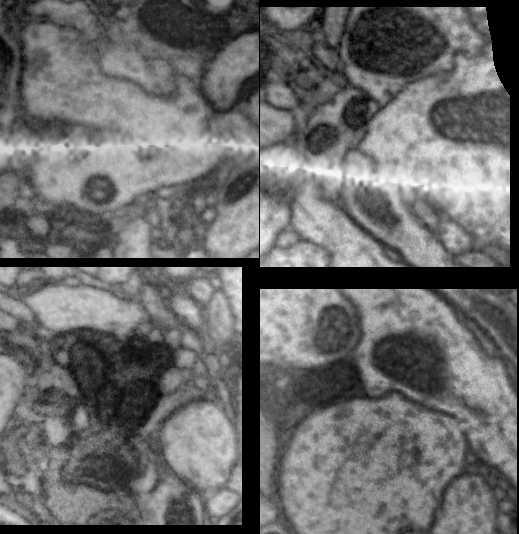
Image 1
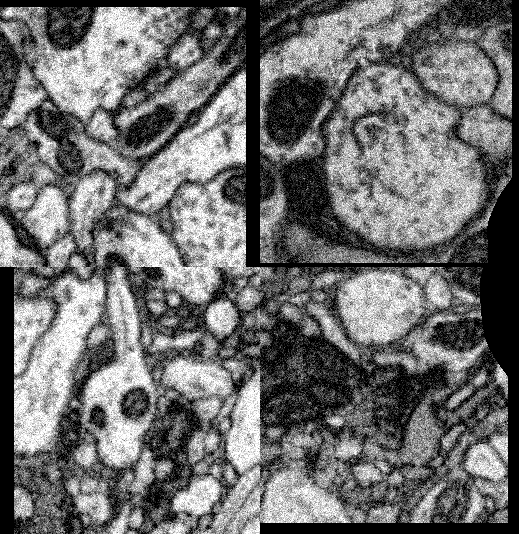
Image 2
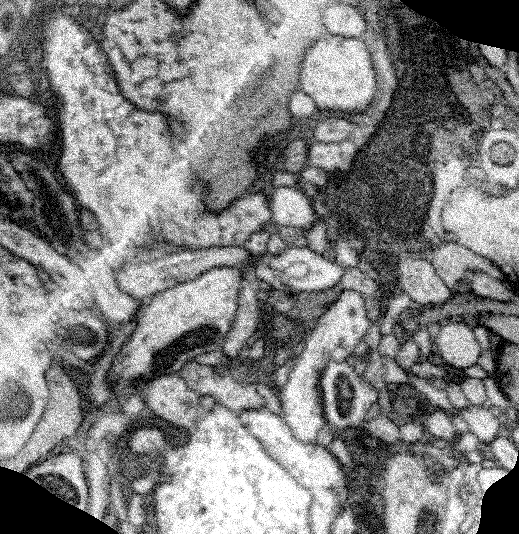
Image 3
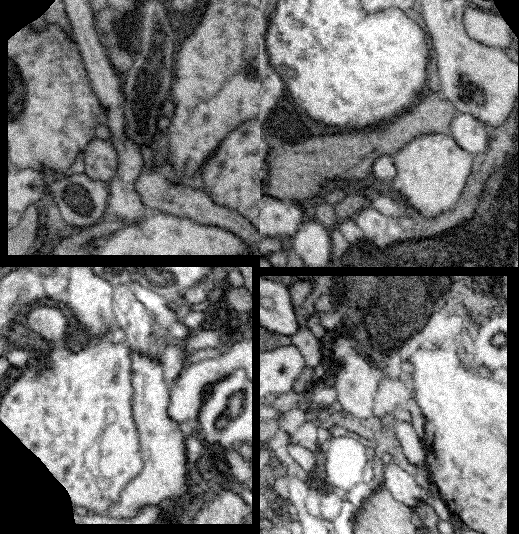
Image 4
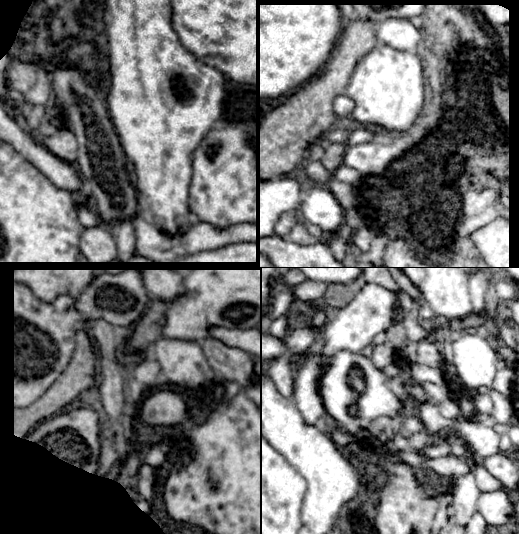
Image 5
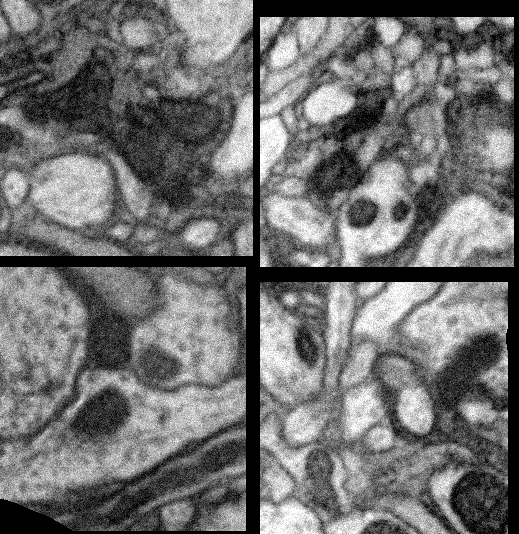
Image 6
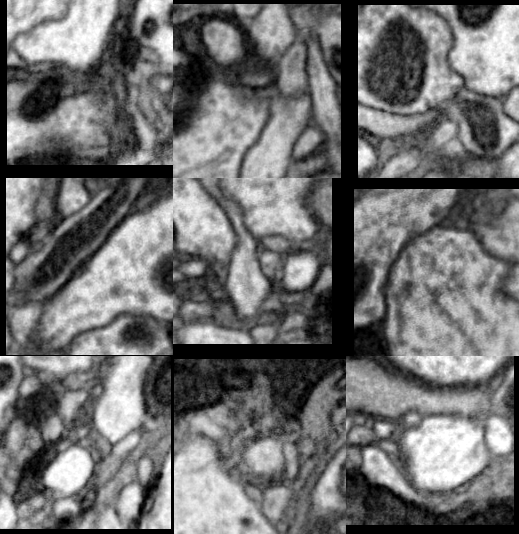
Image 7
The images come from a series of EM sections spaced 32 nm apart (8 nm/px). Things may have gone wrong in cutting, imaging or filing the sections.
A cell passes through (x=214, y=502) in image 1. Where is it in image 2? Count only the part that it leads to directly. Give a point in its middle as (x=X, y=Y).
(x=436, y=291)

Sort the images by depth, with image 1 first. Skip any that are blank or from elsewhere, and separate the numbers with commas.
1, 2, 6, 7, 5, 4, 3

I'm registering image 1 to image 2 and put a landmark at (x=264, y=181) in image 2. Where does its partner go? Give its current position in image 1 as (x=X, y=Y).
(x=334, y=341)

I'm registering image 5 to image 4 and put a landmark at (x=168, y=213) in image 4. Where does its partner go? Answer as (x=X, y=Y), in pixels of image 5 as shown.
(x=183, y=257)

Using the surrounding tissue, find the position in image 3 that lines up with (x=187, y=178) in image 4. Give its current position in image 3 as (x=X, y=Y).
(x=153, y=251)

